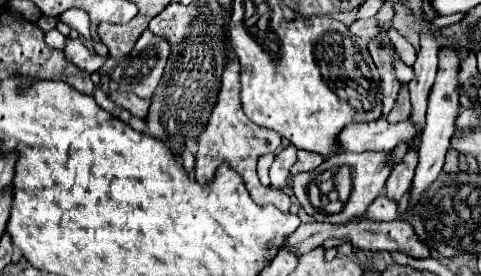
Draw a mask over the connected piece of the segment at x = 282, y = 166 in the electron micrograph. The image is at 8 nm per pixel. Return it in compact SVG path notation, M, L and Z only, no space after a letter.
M289 145L287 149L283 149L283 151L279 151L279 153L275 155L275 161L273 161L271 169L269 169L271 187L275 187L275 189L285 189L285 187L289 185L289 171L291 171L291 167L293 167L295 161L297 161L295 151L297 151L297 149L295 149L293 145Z

